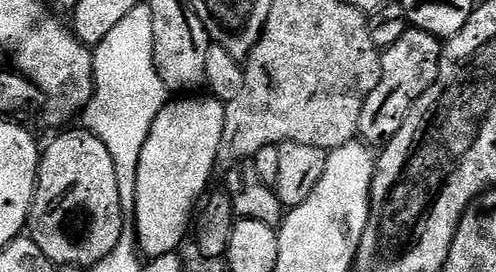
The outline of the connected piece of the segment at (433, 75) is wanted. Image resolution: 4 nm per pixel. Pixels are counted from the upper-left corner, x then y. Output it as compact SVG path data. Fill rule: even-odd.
M415 28L402 32L394 44L383 47L378 88L366 96L360 117L359 137L365 143L383 144L396 135L398 128L402 128L410 108L422 97L426 88L438 80L441 53L441 39Z

